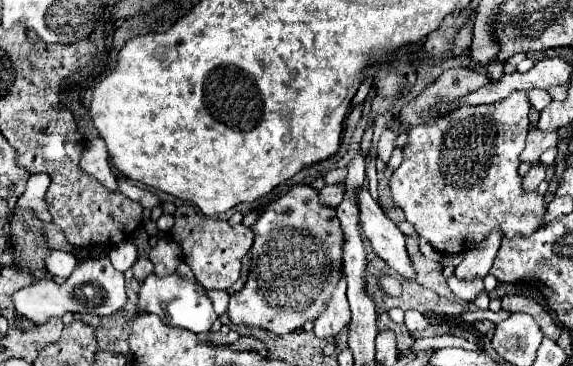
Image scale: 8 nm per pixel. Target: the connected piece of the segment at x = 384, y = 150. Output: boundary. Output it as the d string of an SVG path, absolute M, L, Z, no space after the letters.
M385 129L385 131L383 131L383 135L381 135L379 143L377 143L377 147L379 147L377 157L379 157L379 159L389 159L389 157L391 157L391 153L393 153L393 149L395 149L395 139L397 139L397 135L399 135L399 131L393 131L393 129Z

